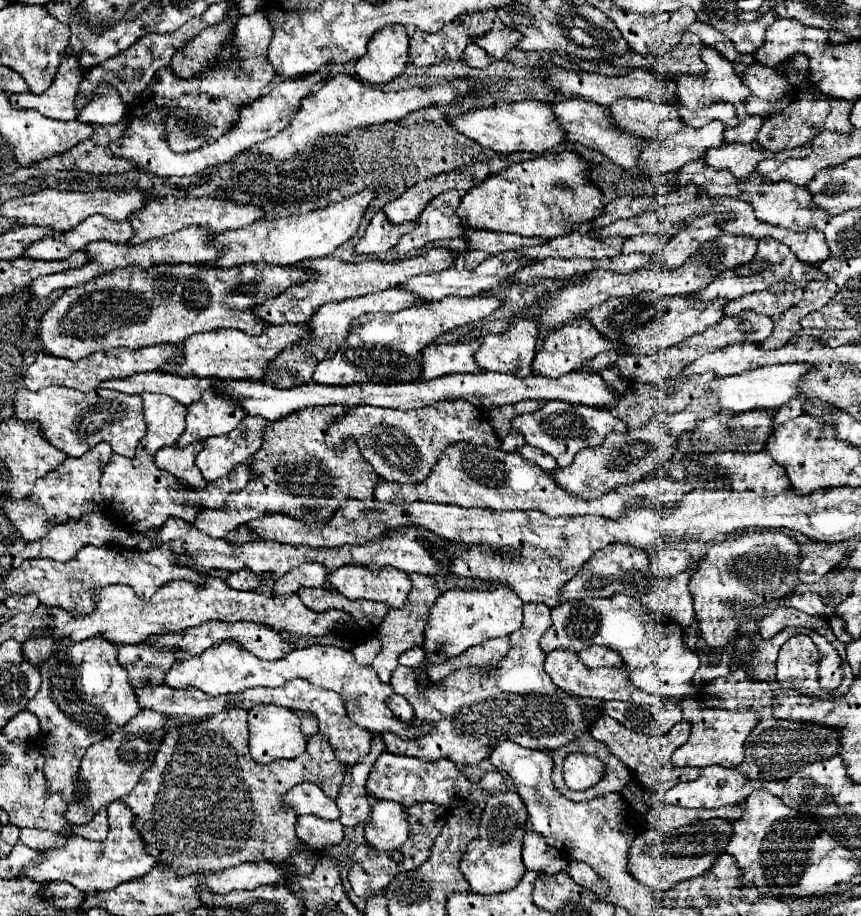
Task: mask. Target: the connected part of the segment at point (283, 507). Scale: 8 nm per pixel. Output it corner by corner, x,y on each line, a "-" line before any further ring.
340,405
306,407
266,423
262,429
262,445
250,461
254,477
242,491
226,497
222,511
244,511
244,523
266,513
282,513
294,519
304,519
306,523
328,523
338,511
340,499
360,499
370,503
374,489
382,479
374,473
372,465
364,461
356,441
346,439
340,449
330,449
324,443
328,427
346,411
348,409

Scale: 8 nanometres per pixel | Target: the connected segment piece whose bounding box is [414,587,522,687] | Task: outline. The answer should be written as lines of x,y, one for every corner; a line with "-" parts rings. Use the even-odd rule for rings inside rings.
496,587
496,589
452,589
438,597
434,607
430,609
430,621
426,623
424,633
424,665
416,667
416,679
420,687
426,687
430,683
428,667
440,665
460,653
464,653
468,647
478,645
492,637
510,635
512,631
522,627
522,601
520,597
508,589
508,587

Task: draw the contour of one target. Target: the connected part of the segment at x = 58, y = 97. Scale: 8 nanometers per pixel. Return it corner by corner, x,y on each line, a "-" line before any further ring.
64,57
54,83
42,95
30,93
14,93
10,95
10,103
18,109
36,109
38,113
58,119
58,121
74,121
76,111
76,95
80,93
80,83
84,81
86,67
80,65
78,57

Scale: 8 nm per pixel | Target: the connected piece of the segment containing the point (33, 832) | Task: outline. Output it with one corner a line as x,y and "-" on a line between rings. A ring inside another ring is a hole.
22,829
20,841
32,849
56,849
66,845
66,837
58,837
50,831
38,831
38,829

